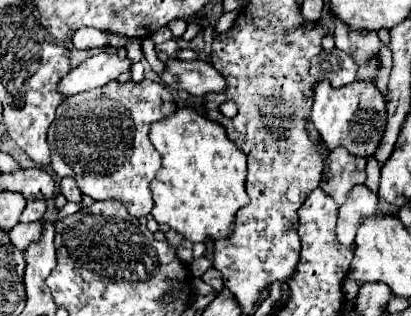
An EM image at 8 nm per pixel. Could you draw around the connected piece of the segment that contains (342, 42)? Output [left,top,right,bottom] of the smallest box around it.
[334,18,382,82]

